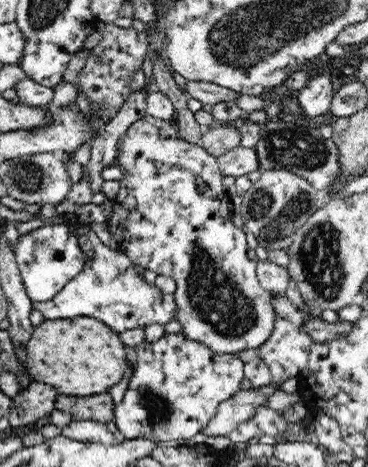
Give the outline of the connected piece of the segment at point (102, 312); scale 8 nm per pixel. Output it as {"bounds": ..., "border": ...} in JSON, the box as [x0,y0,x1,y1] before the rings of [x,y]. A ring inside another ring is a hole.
{"bounds":[31,231,175,333],"border":[[[93,231],[89,234],[94,250],[94,259],[88,260],[83,271],[74,279],[67,282],[62,290],[59,290],[51,301],[32,302],[31,307],[37,309],[43,315],[45,320],[63,320],[77,316],[94,317],[102,321],[117,333],[123,333],[130,329],[146,328],[153,324],[165,325],[172,319],[175,319],[175,300],[172,294],[165,293],[163,295],[153,282],[145,281],[143,275],[135,271],[135,265],[125,254],[121,254],[118,250],[112,250],[103,244]]]}

